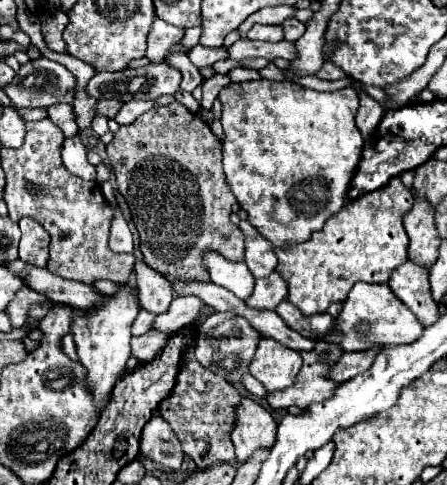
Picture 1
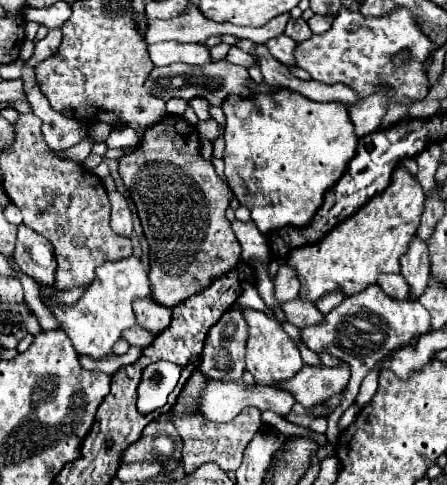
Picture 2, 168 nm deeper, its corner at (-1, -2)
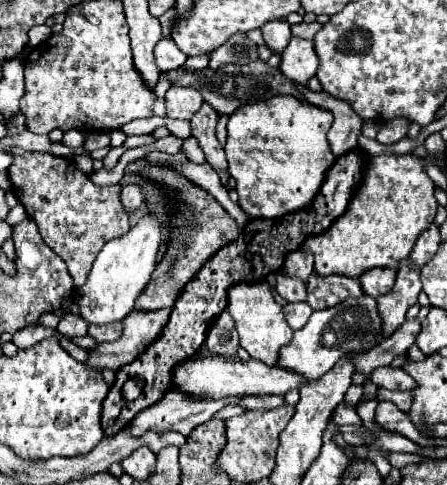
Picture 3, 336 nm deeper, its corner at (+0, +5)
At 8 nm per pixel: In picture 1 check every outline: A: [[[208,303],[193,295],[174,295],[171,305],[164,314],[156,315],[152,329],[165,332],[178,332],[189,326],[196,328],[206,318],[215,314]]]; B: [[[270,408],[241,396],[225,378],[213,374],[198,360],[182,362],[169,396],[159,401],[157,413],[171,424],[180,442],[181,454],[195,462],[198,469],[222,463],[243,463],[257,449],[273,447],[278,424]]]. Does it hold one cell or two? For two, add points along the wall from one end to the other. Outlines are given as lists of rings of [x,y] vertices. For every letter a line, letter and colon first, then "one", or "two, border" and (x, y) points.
A: one
B: two, border (242, 398), (233, 407), (234, 420), (229, 434), (235, 448), (236, 458)

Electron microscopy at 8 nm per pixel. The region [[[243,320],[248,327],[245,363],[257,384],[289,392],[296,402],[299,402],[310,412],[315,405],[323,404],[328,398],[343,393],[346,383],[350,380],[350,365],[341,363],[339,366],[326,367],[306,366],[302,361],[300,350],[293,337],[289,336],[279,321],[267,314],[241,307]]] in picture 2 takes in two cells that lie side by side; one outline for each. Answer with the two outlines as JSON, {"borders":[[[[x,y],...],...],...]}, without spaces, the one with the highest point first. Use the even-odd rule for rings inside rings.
{"borders":[[[[246,307],[240,309],[243,320],[246,321],[248,327],[245,355],[246,370],[252,374],[257,384],[268,386],[282,383],[297,375],[298,371],[303,368],[304,362],[296,341],[286,333],[281,323],[268,315],[267,312]]],[[[342,362],[333,367],[304,365],[297,375],[282,383],[274,383],[272,387],[289,392],[296,402],[310,412],[315,405],[323,404],[328,398],[343,393],[350,375],[348,363]]]]}

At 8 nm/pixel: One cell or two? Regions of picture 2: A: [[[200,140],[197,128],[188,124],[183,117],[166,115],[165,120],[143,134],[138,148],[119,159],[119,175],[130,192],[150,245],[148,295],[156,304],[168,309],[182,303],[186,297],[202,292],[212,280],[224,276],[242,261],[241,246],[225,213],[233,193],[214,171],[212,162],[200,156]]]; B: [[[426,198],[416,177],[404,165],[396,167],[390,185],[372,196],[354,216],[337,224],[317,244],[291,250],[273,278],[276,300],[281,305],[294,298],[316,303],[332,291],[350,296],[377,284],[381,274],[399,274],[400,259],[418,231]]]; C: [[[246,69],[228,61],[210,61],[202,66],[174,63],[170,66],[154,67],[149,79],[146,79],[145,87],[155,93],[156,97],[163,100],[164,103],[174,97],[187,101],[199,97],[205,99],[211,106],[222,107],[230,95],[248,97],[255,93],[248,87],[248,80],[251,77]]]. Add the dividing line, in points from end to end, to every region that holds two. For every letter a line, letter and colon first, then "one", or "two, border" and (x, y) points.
A: one
B: two, border (283, 262), (297, 273), (300, 282), (299, 297)
C: one

